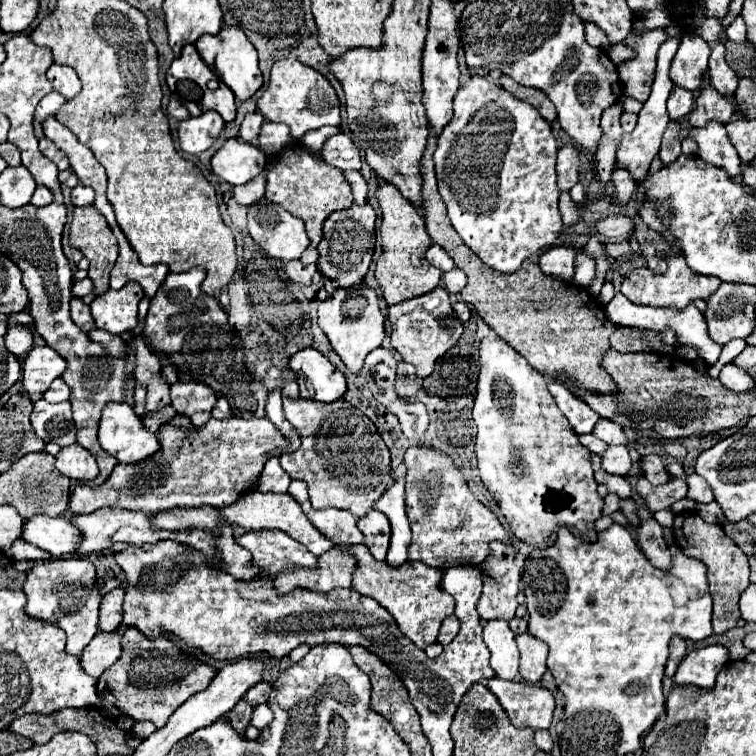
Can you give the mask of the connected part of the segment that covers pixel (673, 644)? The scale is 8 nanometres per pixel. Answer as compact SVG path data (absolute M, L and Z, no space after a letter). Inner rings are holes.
M674 635L672 641L670 641L670 657L668 657L668 663L666 663L666 677L672 677L678 669L678 663L684 659L686 655L686 643L682 637Z

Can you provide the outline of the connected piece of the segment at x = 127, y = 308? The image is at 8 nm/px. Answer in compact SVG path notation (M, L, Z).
M126 283L122 289L108 289L98 295L92 303L92 317L98 329L104 329L112 335L122 335L132 331L138 325L138 301L144 297L144 291L138 283Z

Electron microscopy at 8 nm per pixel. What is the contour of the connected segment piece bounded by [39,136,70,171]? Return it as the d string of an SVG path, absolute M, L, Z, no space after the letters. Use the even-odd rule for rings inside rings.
M43 136L41 139L39 139L39 150L42 151L42 155L44 157L48 157L50 161L54 161L56 165L58 165L58 169L60 171L64 171L64 169L68 169L70 165L68 165L68 159L66 159L66 155L50 141L50 139L46 139L45 136Z

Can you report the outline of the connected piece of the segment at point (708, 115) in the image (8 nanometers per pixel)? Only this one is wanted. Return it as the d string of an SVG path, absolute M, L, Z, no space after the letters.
M704 81L702 89L696 97L694 111L690 113L688 121L690 121L690 125L706 125L710 119L728 123L734 113L736 113L736 107L734 107L732 97L716 93L716 89L712 89L712 85L708 81Z

